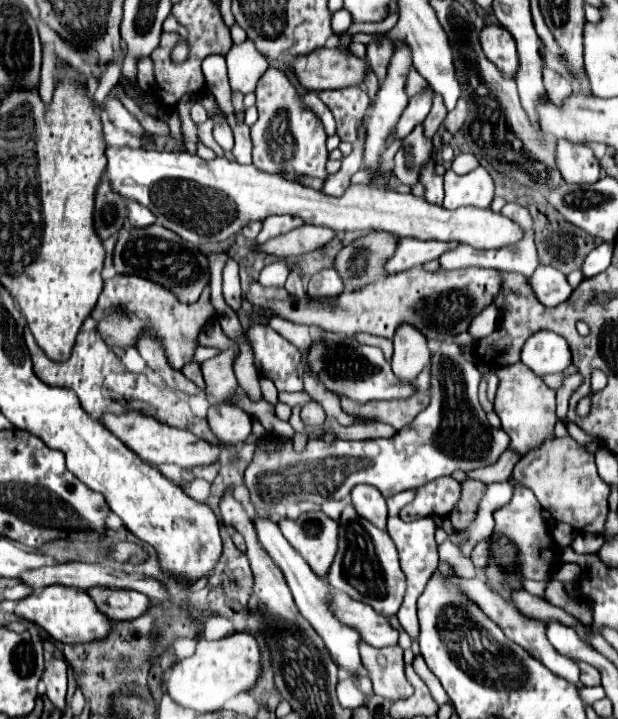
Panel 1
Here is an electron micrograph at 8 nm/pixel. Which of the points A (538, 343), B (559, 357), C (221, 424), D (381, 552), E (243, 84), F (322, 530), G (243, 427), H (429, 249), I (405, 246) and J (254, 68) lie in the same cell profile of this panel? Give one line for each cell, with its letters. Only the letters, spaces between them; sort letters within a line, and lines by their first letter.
A B
C G
D
E J
F
H I

